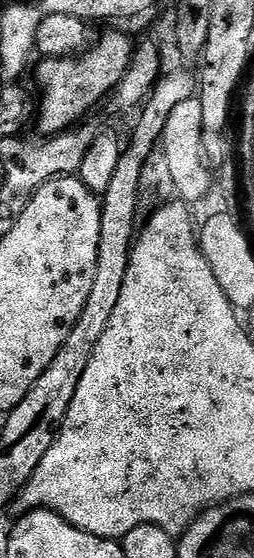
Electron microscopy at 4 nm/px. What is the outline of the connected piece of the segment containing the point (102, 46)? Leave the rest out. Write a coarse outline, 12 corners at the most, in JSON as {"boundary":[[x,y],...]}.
{"boundary":[[105,32],[37,68],[35,128],[57,136],[129,71],[134,41]]}

